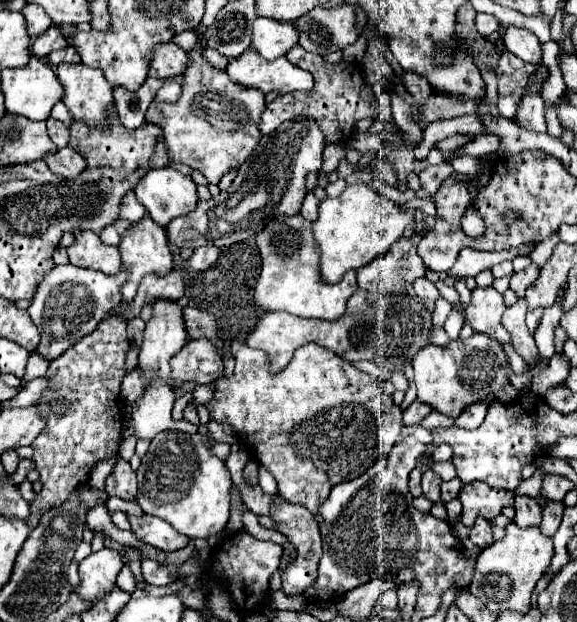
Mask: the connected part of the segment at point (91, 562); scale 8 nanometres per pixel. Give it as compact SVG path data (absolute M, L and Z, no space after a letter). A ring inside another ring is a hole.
M101 549L97 553L91 553L79 563L79 585L75 589L81 599L91 601L105 591L111 591L115 585L115 577L121 571L123 561L117 551L111 549Z

